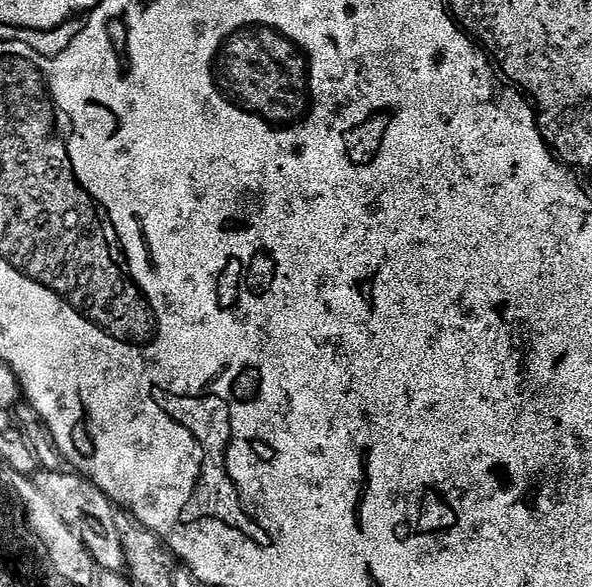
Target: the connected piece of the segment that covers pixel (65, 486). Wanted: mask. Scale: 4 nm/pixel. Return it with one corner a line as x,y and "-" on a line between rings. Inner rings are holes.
43,469
37,475
36,485
44,496
48,496
60,520
64,520
64,524
68,524
68,528
80,536
99,571
125,571
126,557
124,544
120,544
120,532
116,528
116,507
108,496
104,496
104,492
100,492
100,488
96,488
96,484
77,472

